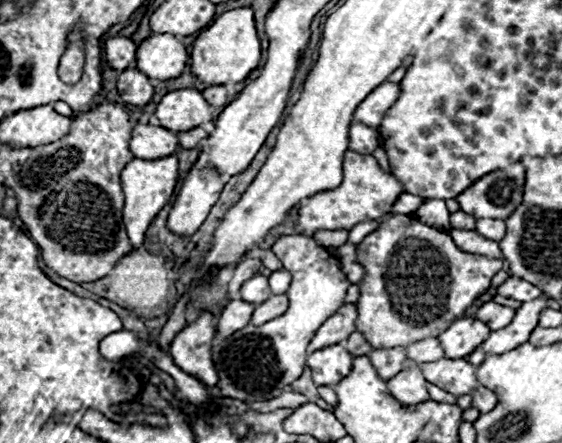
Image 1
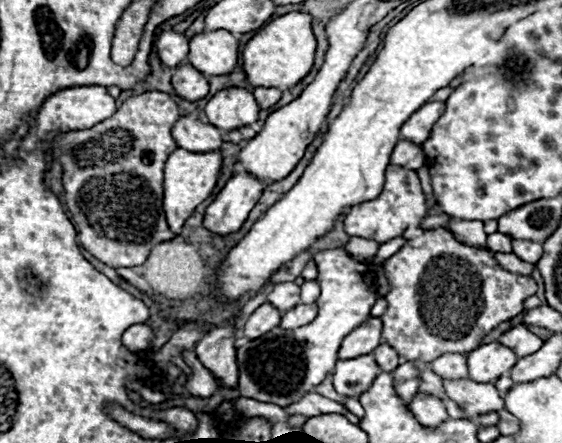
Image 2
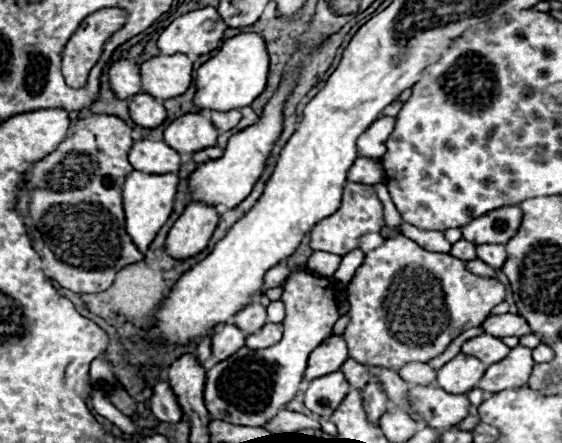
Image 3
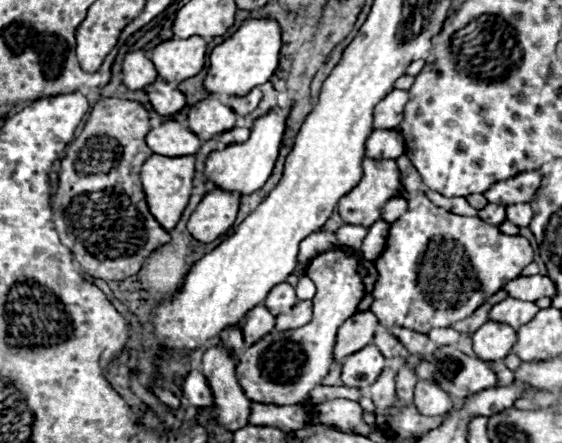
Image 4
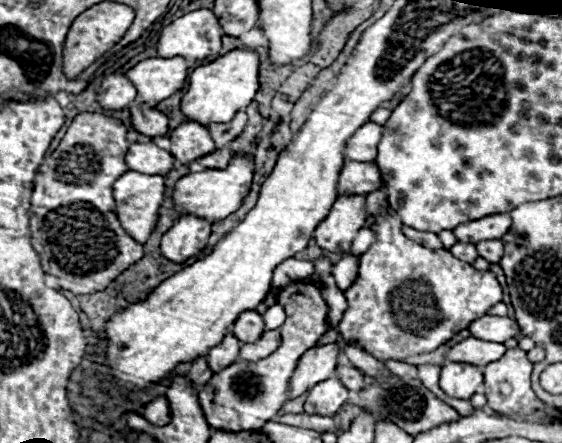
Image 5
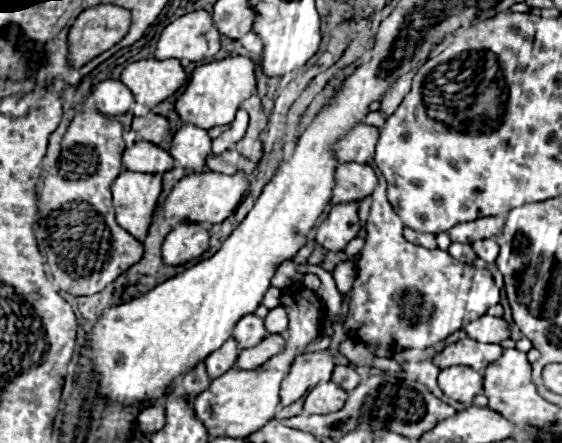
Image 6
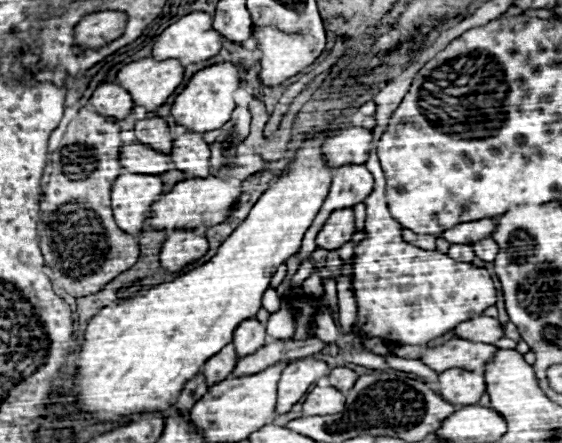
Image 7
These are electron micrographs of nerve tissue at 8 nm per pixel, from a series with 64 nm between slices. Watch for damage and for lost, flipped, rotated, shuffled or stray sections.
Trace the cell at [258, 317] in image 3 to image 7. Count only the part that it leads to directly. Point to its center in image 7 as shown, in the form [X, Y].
[250, 336]

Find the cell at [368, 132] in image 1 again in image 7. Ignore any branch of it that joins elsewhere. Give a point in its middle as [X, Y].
[352, 184]

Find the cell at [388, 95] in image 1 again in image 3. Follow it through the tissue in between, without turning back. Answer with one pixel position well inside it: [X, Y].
[373, 145]

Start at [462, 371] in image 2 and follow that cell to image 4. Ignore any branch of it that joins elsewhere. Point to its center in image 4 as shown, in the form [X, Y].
[445, 337]

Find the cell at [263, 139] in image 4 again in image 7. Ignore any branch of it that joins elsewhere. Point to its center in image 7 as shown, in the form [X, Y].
[201, 203]

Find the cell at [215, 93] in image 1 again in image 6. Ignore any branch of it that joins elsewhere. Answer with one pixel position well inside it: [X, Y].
[224, 138]

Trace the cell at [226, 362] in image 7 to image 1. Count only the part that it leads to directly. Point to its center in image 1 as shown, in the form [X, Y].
[237, 314]

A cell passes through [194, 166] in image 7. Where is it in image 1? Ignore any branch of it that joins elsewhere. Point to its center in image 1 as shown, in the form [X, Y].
[184, 109]

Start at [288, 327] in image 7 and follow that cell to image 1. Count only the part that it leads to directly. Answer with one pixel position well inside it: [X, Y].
[280, 280]

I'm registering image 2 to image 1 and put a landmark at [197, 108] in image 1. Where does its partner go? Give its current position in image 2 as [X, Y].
[248, 105]

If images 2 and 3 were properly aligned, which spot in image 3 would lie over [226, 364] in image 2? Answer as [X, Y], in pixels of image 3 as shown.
[197, 385]

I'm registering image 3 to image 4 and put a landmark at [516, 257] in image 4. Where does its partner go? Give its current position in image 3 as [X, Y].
[487, 295]

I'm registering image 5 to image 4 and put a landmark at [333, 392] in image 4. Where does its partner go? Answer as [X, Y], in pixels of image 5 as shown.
[296, 419]

